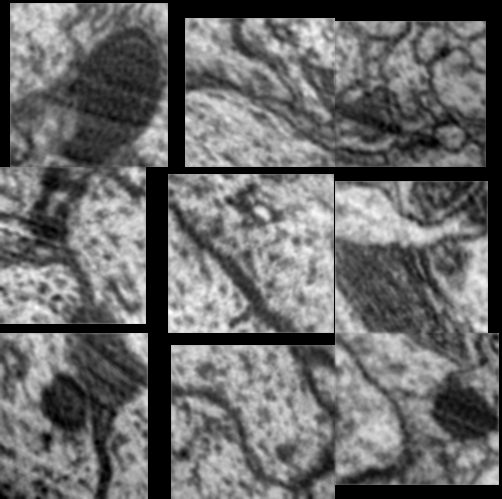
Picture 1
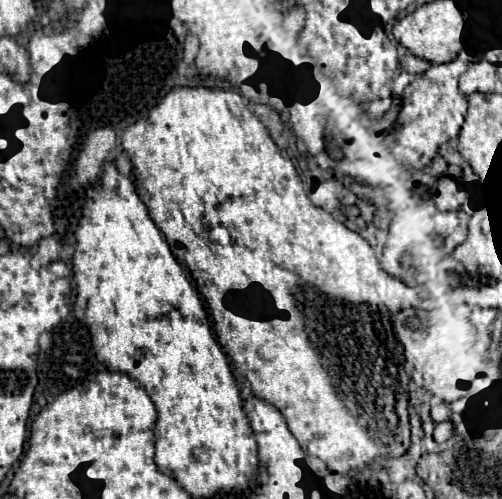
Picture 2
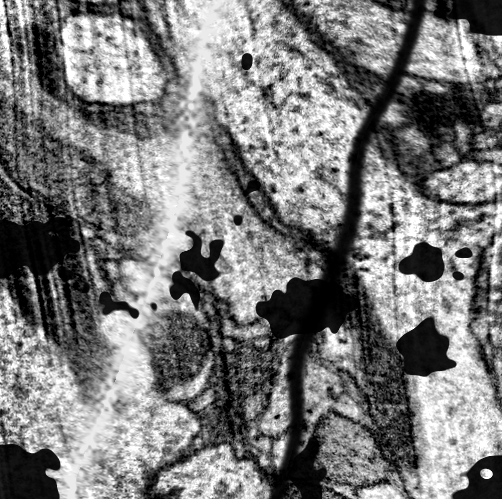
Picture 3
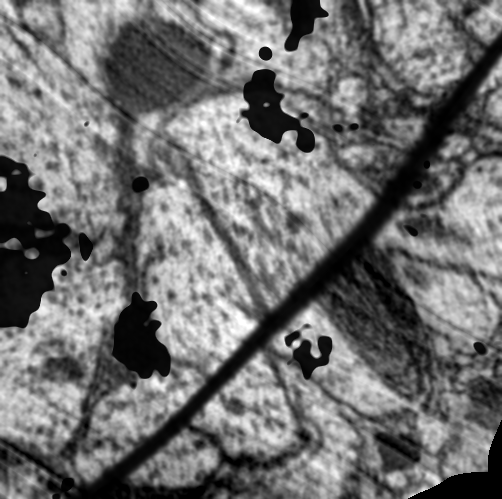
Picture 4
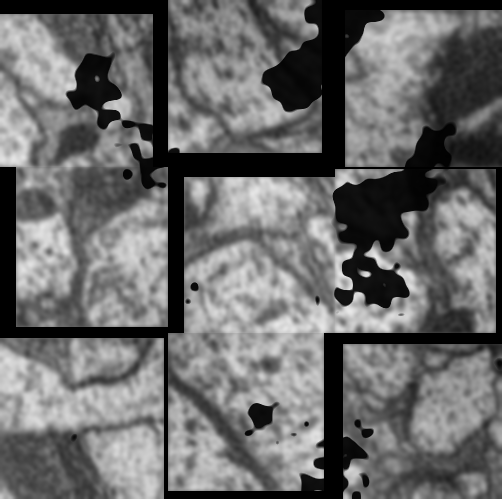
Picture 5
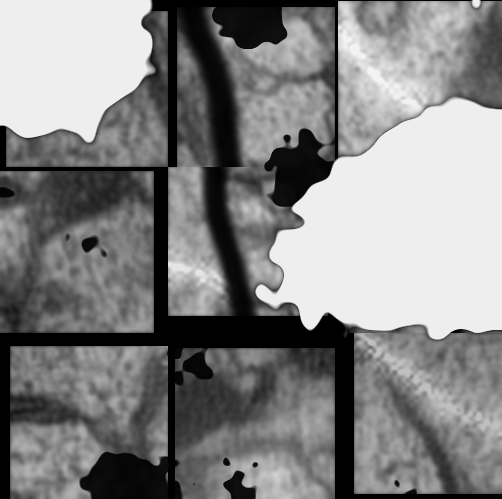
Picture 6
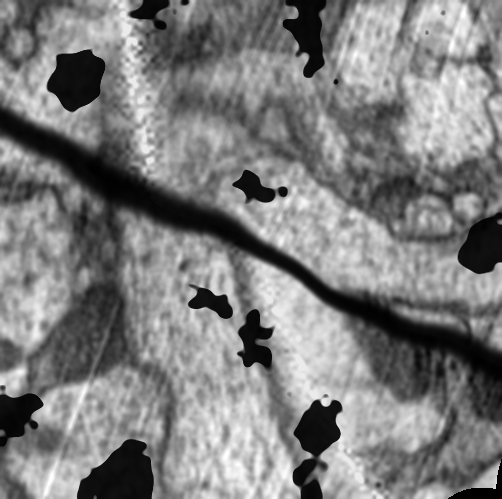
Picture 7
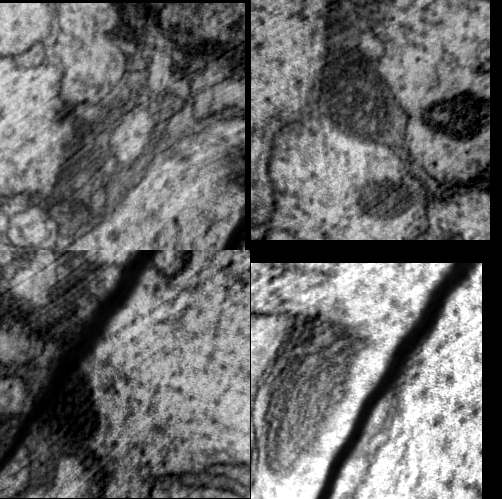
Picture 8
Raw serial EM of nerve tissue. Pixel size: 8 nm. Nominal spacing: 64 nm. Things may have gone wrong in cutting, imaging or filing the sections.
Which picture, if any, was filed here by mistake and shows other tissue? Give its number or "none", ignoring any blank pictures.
3

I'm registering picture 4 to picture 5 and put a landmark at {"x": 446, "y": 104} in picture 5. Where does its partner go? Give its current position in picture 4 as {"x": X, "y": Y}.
{"x": 129, "y": 90}

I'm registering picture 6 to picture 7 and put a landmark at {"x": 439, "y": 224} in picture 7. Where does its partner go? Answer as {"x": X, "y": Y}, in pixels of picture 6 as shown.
{"x": 249, "y": 212}

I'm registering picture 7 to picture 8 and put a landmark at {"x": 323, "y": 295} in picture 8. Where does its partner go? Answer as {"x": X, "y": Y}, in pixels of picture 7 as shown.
{"x": 366, "y": 275}

